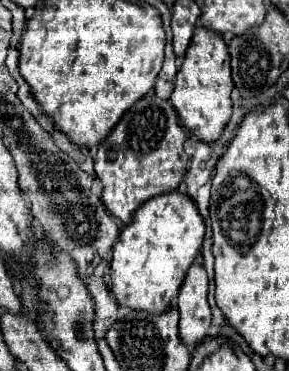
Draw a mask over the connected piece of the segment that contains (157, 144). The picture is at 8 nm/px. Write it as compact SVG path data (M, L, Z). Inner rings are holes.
M149 91L143 99L139 99L113 131L105 137L105 141L97 147L95 173L103 183L103 203L111 215L119 221L129 223L133 211L147 199L173 191L181 183L189 157L185 153L185 131L179 123L177 111L167 99Z

